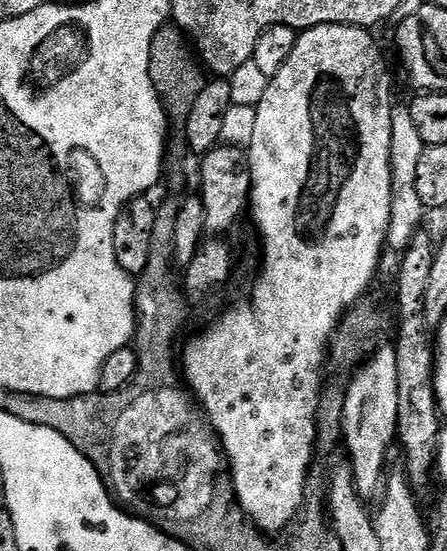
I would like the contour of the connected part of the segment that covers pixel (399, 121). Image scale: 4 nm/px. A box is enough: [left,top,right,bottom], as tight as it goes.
[385,105,427,252]

